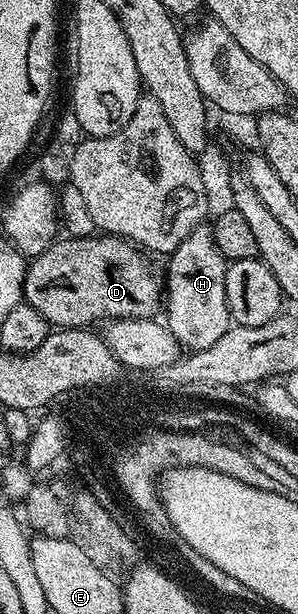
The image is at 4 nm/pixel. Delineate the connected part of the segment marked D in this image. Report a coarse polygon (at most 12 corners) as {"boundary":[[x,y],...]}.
{"boundary":[[68,236],[28,264],[48,326],[151,317],[165,285],[123,237]]}

